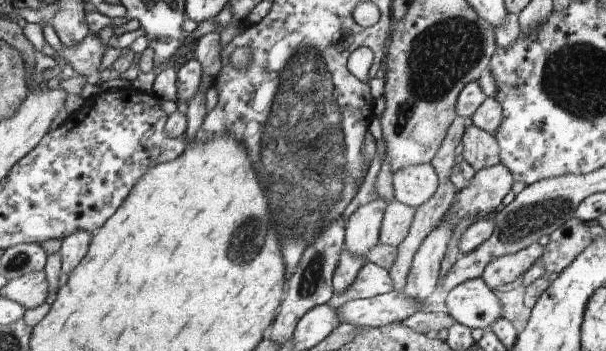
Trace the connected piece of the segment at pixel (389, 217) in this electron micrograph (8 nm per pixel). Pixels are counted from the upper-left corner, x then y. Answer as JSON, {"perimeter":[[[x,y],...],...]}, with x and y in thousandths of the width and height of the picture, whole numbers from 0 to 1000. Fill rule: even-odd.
{"perimeter":[[[655,561],[642,581],[629,658],[629,689],[660,704],[677,670],[691,593],[660,573]]]}

